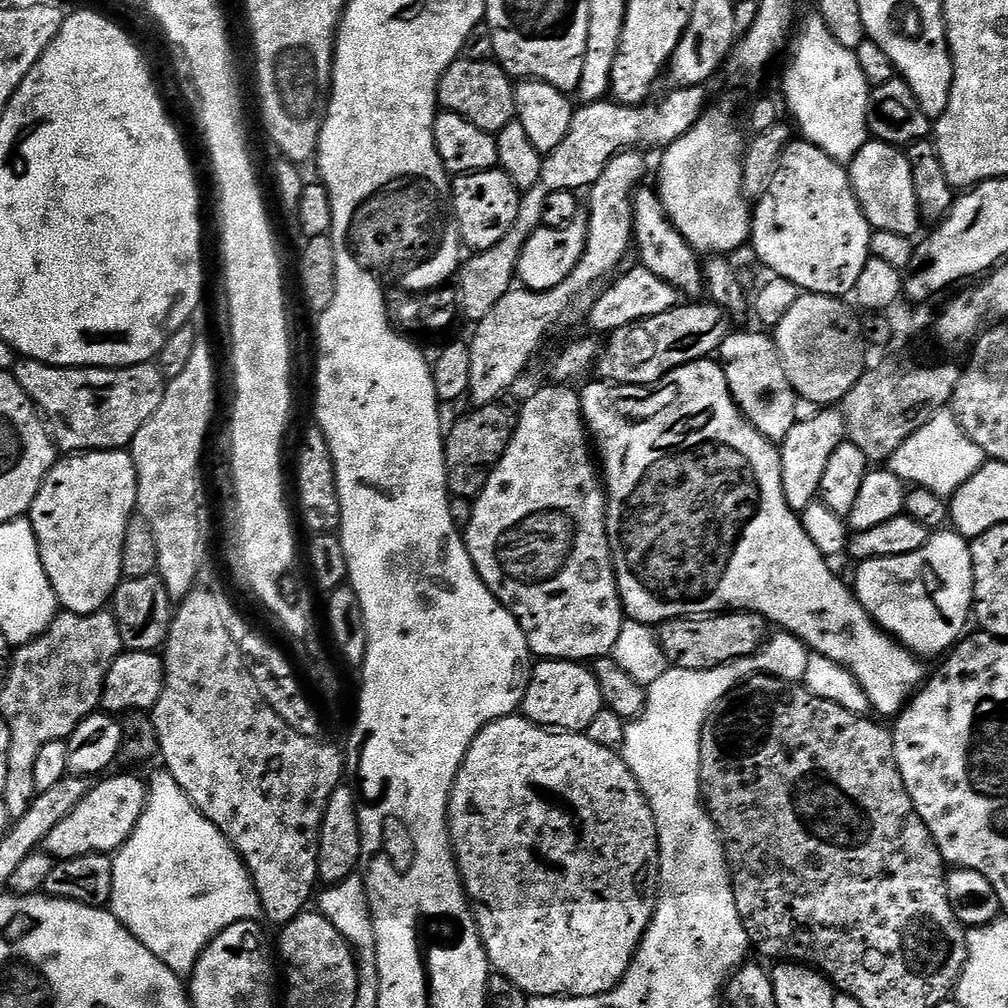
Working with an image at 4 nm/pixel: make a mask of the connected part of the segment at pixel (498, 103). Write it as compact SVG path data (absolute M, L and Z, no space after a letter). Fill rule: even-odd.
M457 58L442 74L436 87L436 98L443 111L462 114L462 118L466 118L466 122L474 122L478 130L495 134L516 120L516 84L495 59Z

